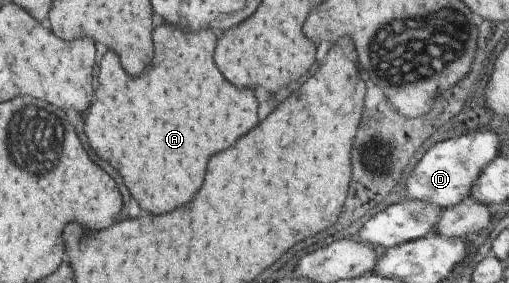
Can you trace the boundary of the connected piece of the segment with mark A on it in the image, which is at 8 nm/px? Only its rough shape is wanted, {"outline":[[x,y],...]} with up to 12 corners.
{"outline":[[211,30],[153,34],[137,78],[103,56],[85,134],[139,206],[193,200],[257,126]]}

